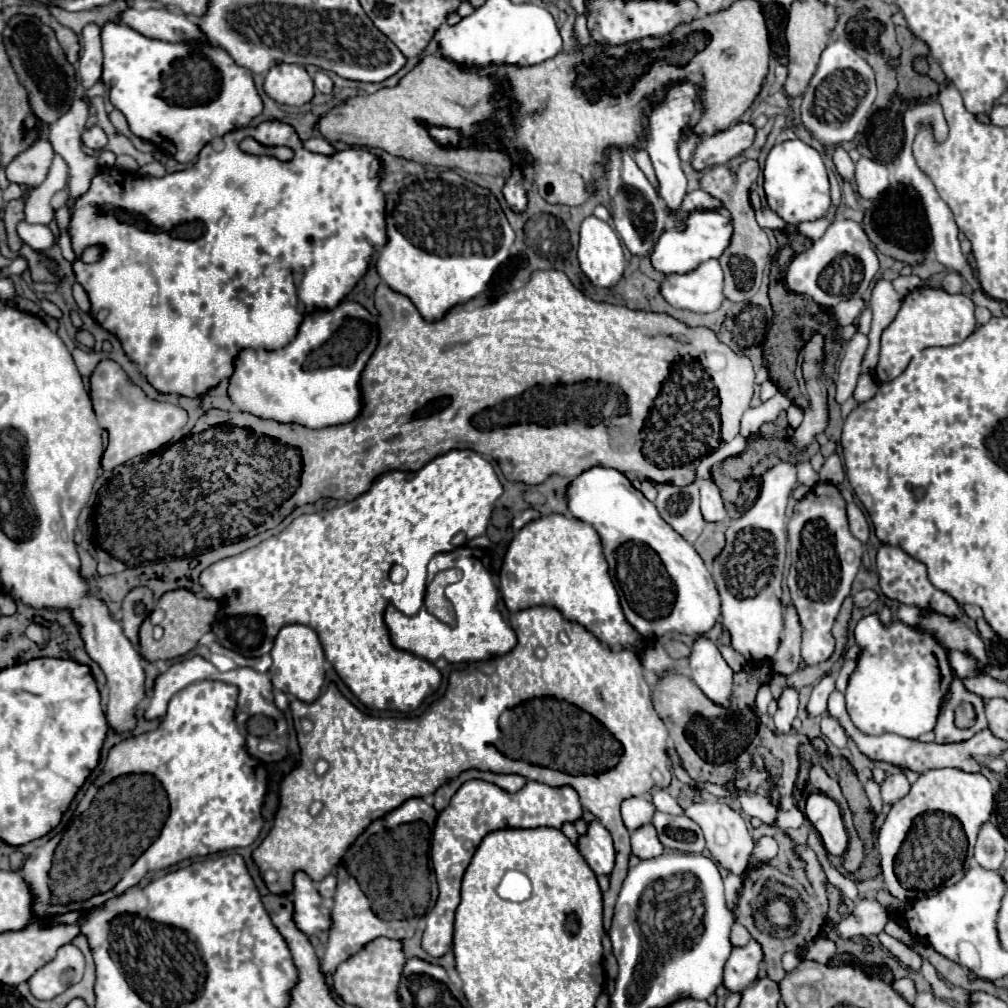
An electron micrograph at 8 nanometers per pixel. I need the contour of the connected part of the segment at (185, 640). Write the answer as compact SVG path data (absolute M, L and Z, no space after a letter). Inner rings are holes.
M173 590L167 592L159 598L157 606L161 610L165 610L165 618L161 622L161 628L165 630L161 640L153 638L153 624L147 620L143 622L141 630L139 630L139 646L141 646L141 656L149 662L155 660L171 660L171 658L179 658L185 656L197 642L199 638L209 632L209 626L215 618L215 612L219 610L219 602L209 600L209 598L195 598L195 594L187 592L187 590Z

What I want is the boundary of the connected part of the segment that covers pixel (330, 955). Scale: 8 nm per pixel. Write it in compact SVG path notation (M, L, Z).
M350 874L337 875L338 882L336 887L335 904L333 904L333 910L331 910L331 928L329 928L329 940L327 940L327 946L325 946L325 956L321 958L321 972L325 974L327 978L327 984L329 984L329 976L335 972L335 968L345 962L347 958L351 958L353 954L357 954L367 942L375 940L377 936L389 936L389 938L395 938L395 940L403 940L403 938L411 938L415 934L415 924L409 922L409 920L393 920L393 922L383 922L379 920L373 912L371 912L371 906L369 906L369 900L365 898L365 894L361 892L359 884L353 880Z

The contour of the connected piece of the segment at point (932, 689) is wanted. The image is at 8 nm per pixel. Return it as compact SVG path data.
M867 616L857 624L855 640L861 646L861 654L859 654L857 668L851 674L851 680L845 692L847 710L853 724L861 732L871 734L871 736L893 732L905 738L917 738L925 732L931 732L939 716L941 698L949 690L951 680L953 680L953 672L947 660L947 650L931 634L899 624L897 620L893 620L889 626L883 626L877 620L877 616Z

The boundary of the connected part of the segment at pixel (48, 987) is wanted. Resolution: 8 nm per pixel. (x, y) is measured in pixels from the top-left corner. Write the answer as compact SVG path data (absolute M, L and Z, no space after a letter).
M73 944L61 946L57 956L29 978L31 994L37 1000L53 1000L83 976L85 956Z

